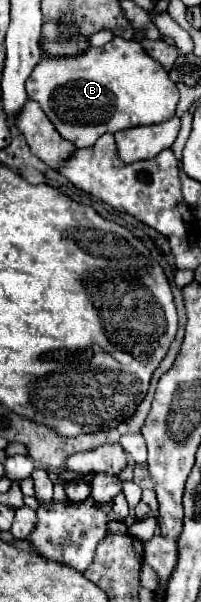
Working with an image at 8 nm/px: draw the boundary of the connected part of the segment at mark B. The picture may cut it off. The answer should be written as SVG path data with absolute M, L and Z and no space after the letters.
M113 37L105 47L91 47L85 57L73 61L41 59L27 79L27 95L37 101L61 137L75 147L91 147L105 133L155 125L171 119L179 101L177 85L159 61L153 61L131 39Z

